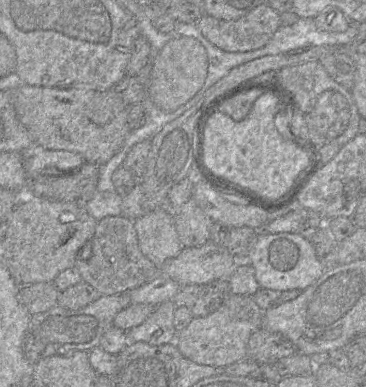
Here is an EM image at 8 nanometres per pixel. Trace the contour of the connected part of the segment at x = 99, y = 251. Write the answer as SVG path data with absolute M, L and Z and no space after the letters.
M107 216L99 220L91 243L92 256L87 260L76 256L74 266L78 269L82 280L102 295L129 292L152 281L160 274L160 270L142 253L134 221L127 217Z

